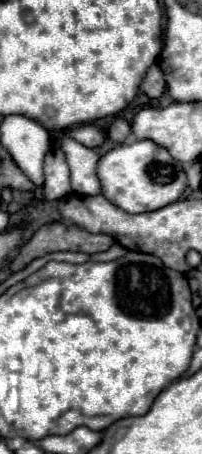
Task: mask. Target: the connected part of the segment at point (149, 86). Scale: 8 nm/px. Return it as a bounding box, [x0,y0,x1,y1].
[141,64,165,98]

